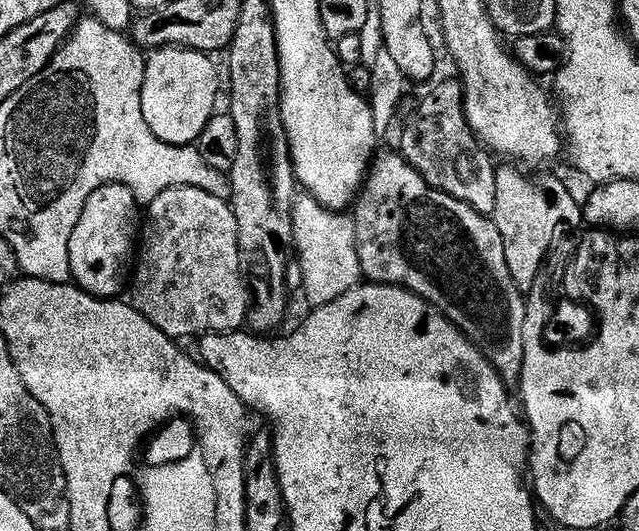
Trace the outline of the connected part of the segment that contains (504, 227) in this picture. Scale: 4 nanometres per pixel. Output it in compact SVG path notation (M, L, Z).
M499 165L496 170L496 204L492 217L504 242L508 272L518 289L526 292L539 281L538 273L546 262L558 225L569 214L579 213L580 202L566 191L564 183L554 178L538 178L533 182L517 170L517 165L502 165L506 166Z

